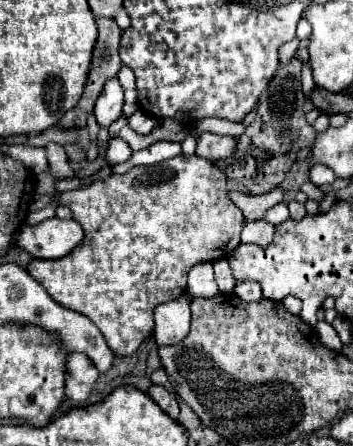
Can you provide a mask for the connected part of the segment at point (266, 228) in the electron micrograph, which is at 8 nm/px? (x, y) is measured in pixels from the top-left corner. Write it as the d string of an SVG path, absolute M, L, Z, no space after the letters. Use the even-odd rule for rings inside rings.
M266 220L246 222L246 226L244 226L244 230L241 232L241 242L260 244L262 248L266 248L270 244L270 240L274 238L274 230L276 230L276 226L266 222Z

